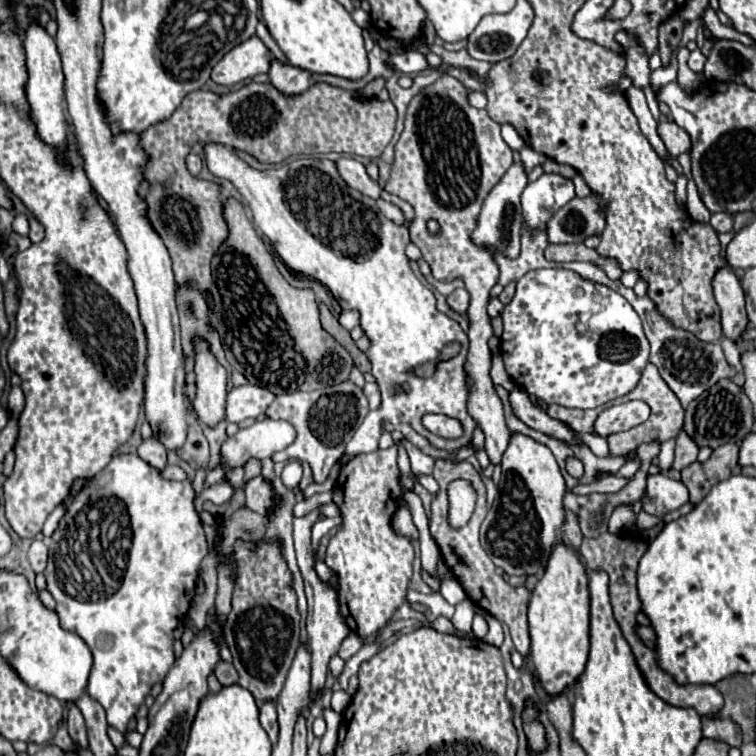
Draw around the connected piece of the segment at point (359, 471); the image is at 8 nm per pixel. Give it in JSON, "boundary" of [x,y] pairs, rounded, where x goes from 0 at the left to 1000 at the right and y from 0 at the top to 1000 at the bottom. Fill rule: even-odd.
{"boundary":[[[526,590],[468,603],[452,616],[450,638],[452,640],[442,651],[442,664],[447,667],[455,690],[434,720],[431,746],[447,759],[450,812],[458,817],[458,825],[474,841],[492,841],[513,825],[513,817],[519,817],[537,794],[545,762],[545,720],[540,712],[526,709],[516,696],[516,685],[532,659]]]}

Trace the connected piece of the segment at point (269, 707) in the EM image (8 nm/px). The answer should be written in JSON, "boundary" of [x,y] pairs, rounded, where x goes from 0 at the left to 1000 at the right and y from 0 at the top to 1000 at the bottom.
{"boundary":[[[349,929],[344,931],[344,958],[352,966],[352,971],[357,974],[357,981],[365,984],[368,976],[368,960],[365,960],[365,937],[360,929]]]}

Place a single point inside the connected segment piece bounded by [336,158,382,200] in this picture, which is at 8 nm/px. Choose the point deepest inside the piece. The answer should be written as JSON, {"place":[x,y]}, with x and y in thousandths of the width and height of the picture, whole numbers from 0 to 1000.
{"place":[466,228]}

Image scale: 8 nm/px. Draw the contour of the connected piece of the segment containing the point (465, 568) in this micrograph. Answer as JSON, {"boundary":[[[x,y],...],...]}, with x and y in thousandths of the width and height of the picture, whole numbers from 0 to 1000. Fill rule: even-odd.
{"boundary":[[[577,608],[577,616],[574,616],[574,632],[577,638],[582,640],[582,651],[579,656],[574,659],[571,664],[571,683],[569,683],[569,704],[582,725],[582,733],[590,743],[590,749],[598,754],[598,759],[606,765],[606,770],[611,772],[611,778],[616,780],[616,786],[638,804],[643,807],[646,812],[651,812],[653,817],[659,817],[661,823],[672,825],[675,831],[675,839],[677,839],[677,847],[680,847],[680,854],[683,860],[696,868],[698,860],[701,860],[701,841],[698,841],[698,791],[701,791],[701,783],[688,775],[685,780],[677,778],[659,757],[656,757],[656,749],[653,743],[646,738],[646,733],[640,730],[640,725],[635,722],[635,696],[640,690],[640,680],[646,677],[643,672],[643,646],[638,640],[638,632],[635,627],[627,622],[627,616],[622,611],[611,611],[606,616],[601,616],[595,608]],[[601,635],[619,635],[624,640],[624,646],[630,648],[630,672],[627,672],[627,680],[624,685],[619,688],[616,696],[611,698],[598,698],[593,693],[593,640],[601,638]],[[590,730],[601,733],[601,735],[590,735]]]}

